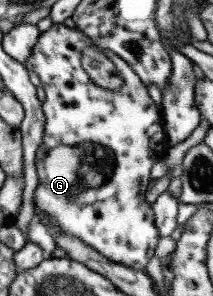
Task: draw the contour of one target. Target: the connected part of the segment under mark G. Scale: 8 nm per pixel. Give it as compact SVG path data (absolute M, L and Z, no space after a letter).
M54 23L40 33L30 58L23 64L38 74L46 93L43 146L36 152L38 189L33 197L34 212L36 217L47 214L52 228L82 240L112 262L145 271L161 238L154 210L146 201L146 192L152 182L152 167L167 155L169 149L163 112L150 97L138 74L113 52L104 50L103 53L118 67L124 84L118 90L108 90L90 80L81 65L81 58L83 50L92 45L93 42L80 29Z

